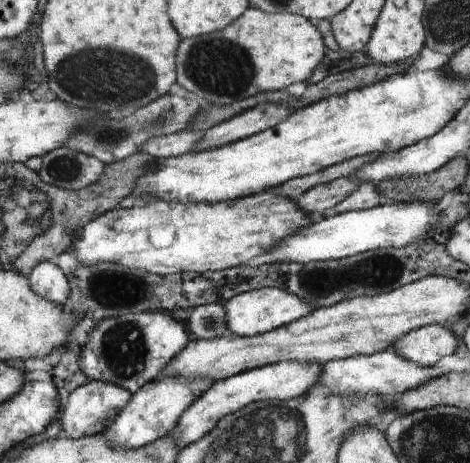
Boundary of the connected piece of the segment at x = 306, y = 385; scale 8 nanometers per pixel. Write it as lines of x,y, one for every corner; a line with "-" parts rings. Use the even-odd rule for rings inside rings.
292,361
278,362
230,376
225,380
216,380
208,391
204,391
180,415
178,427
169,435
172,435
172,439
178,447
186,447
188,444
196,443
206,433
210,433
210,430
220,421
221,417
236,413
248,404
255,401
286,401
304,395
320,382
320,375
322,375
322,365

